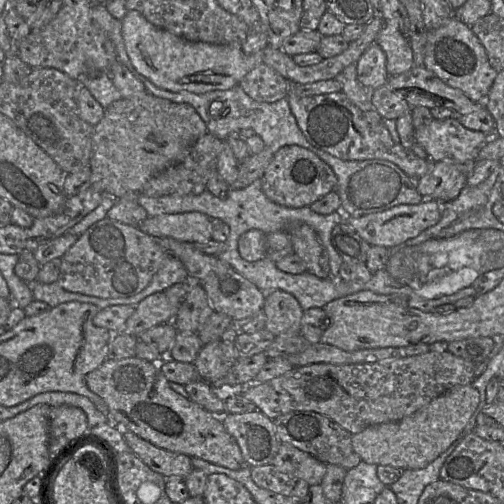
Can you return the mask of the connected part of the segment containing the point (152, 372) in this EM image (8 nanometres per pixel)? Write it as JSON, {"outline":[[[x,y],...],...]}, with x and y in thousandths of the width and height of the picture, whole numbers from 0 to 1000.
{"outline":[[[272,708],[210,712],[171,746],[175,770],[212,806],[214,833],[308,885],[470,933],[488,925],[468,873],[429,825],[335,768],[312,720]]]}

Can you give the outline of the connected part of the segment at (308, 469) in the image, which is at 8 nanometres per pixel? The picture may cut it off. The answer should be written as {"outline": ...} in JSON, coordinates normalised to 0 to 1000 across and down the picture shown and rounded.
{"outline":[[[558,877],[540,923],[573,944],[605,952],[615,964],[637,962],[647,937],[647,921],[567,877]]]}

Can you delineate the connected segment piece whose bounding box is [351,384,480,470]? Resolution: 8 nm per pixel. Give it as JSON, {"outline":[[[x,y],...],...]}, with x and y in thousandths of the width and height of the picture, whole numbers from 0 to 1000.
{"outline":[[[937,762],[903,766],[792,835],[736,843],[696,865],[700,897],[718,915],[808,931],[837,931],[911,869],[950,804],[952,782]]]}

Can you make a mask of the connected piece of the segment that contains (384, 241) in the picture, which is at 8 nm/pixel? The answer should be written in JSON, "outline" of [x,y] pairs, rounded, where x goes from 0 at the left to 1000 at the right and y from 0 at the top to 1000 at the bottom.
{"outline":[[[841,395],[831,405],[796,405],[758,421],[726,425],[714,431],[683,427],[683,440],[692,444],[714,470],[736,488],[776,492],[823,472],[841,456],[861,448],[877,429],[877,405],[859,395]]]}

